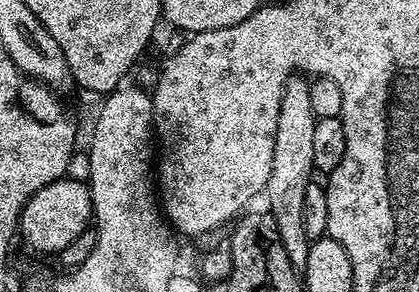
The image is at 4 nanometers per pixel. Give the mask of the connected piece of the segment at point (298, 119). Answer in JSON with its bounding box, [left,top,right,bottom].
[264,73,317,272]

